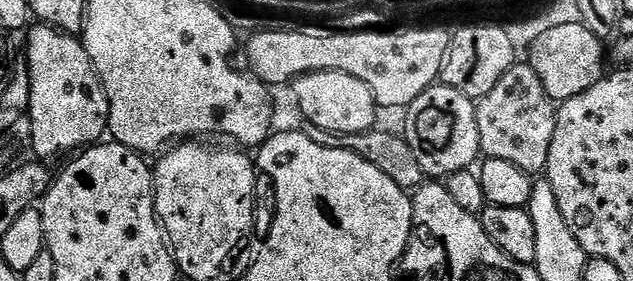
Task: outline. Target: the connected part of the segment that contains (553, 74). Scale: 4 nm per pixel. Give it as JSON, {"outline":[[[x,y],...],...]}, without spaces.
{"outline":[[[585,23],[552,27],[529,47],[528,54],[530,54],[530,57],[528,57],[528,63],[538,74],[539,80],[542,82],[548,96],[555,103],[561,104],[572,97],[577,97],[580,93],[585,93],[590,86],[596,85],[606,74],[606,67],[604,68],[604,52],[606,56],[606,50],[605,47],[603,50],[602,44],[601,37],[594,35]]]}

